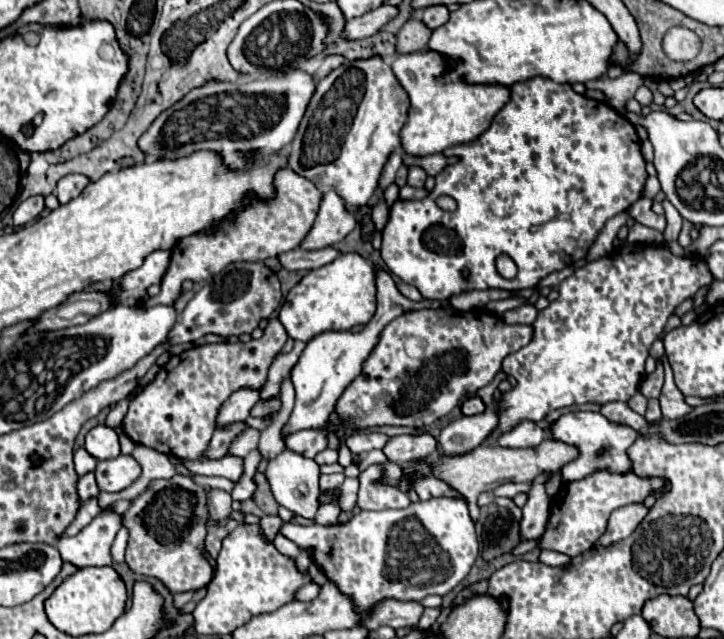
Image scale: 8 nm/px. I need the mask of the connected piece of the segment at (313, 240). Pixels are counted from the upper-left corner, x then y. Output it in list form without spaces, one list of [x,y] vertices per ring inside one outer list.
[[[324,190],[322,194],[324,196],[320,200],[320,210],[314,220],[314,226],[300,242],[302,250],[320,250],[332,246],[344,240],[346,234],[356,228],[356,218],[346,212],[344,202],[338,198],[338,194],[332,190]]]

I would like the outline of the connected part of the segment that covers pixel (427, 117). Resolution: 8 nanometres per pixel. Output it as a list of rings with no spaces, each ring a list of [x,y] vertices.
[[[432,50],[398,56],[392,64],[398,82],[410,98],[408,120],[400,130],[402,152],[408,156],[422,158],[430,154],[440,154],[456,144],[474,142],[478,134],[486,132],[486,126],[490,126],[492,116],[498,114],[498,110],[502,110],[502,106],[510,100],[510,90],[506,86],[468,86],[460,78],[456,64],[450,66],[452,72],[446,70],[446,62],[442,60],[442,56]]]

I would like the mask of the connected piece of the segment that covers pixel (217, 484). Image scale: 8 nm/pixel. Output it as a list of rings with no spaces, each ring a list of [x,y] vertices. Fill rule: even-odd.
[[[195,475],[193,480],[204,487],[226,490],[230,493],[234,488],[234,482],[224,477]]]

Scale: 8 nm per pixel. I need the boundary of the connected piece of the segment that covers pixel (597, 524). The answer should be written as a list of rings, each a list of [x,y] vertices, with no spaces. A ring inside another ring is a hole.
[[[596,472],[594,476],[588,476],[584,480],[578,480],[578,482],[568,482],[566,488],[566,494],[558,494],[554,500],[552,500],[552,510],[550,510],[550,520],[548,520],[548,526],[546,526],[546,532],[542,534],[540,538],[540,548],[542,550],[556,550],[556,552],[562,552],[562,554],[568,554],[568,556],[580,556],[584,554],[586,550],[590,550],[594,546],[594,542],[606,532],[606,524],[608,524],[608,518],[610,514],[616,510],[616,508],[622,508],[622,506],[628,506],[632,502],[642,502],[652,490],[658,490],[662,486],[662,478],[652,478],[652,480],[646,480],[646,478],[640,478],[636,474],[626,474],[626,476],[620,476],[620,474],[610,474],[610,472]]]

